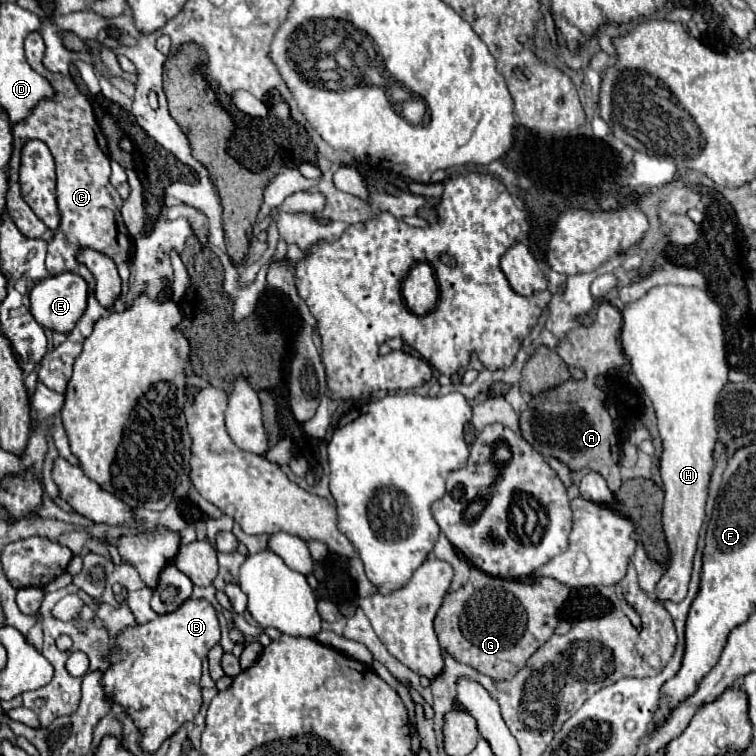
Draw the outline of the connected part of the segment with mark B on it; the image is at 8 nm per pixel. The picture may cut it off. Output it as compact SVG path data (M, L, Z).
M185 600L175 612L163 614L153 622L139 624L135 628L123 630L119 636L119 652L111 654L111 666L103 674L103 688L113 696L113 702L125 706L125 710L135 718L143 732L141 746L147 752L155 752L165 738L177 732L177 728L199 714L201 708L201 692L199 692L199 676L201 664L207 658L207 652L219 642L219 622L217 612L207 600Z

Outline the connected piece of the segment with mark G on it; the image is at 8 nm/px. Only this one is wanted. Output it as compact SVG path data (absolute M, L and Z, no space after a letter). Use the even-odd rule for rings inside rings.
M471 568L469 582L443 598L443 604L435 616L435 634L443 652L447 652L457 662L467 664L479 670L481 674L491 676L493 680L513 678L513 674L517 674L517 670L525 666L527 658L553 636L557 624L561 622L561 608L567 598L569 588L553 578L537 576L533 582L519 582L493 578L477 568Z

